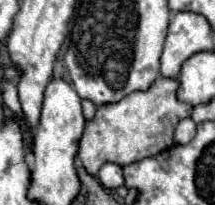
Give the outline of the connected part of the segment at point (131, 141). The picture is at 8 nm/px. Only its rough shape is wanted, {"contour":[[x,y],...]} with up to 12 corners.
{"contour":[[175,79],[99,105],[79,143],[85,171],[171,149],[191,105]]}

